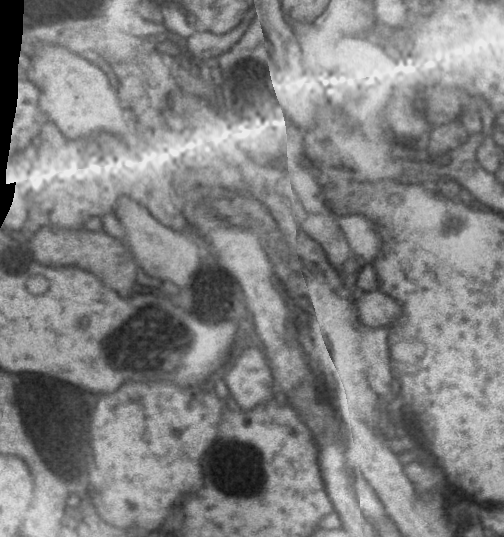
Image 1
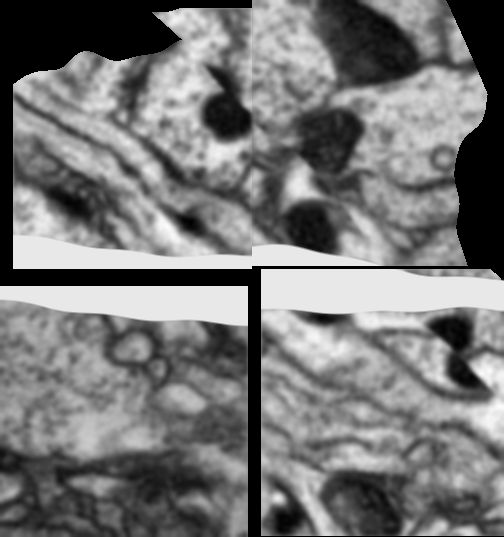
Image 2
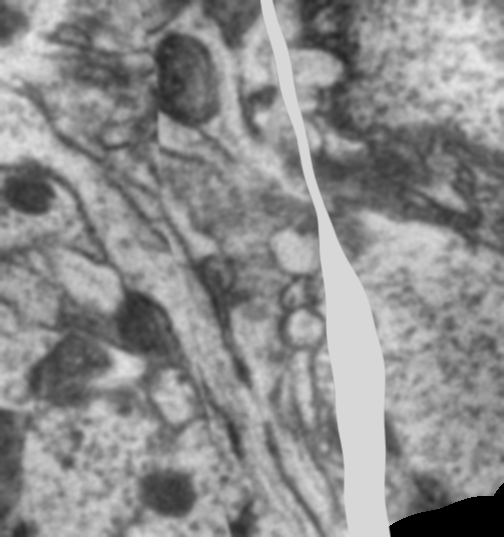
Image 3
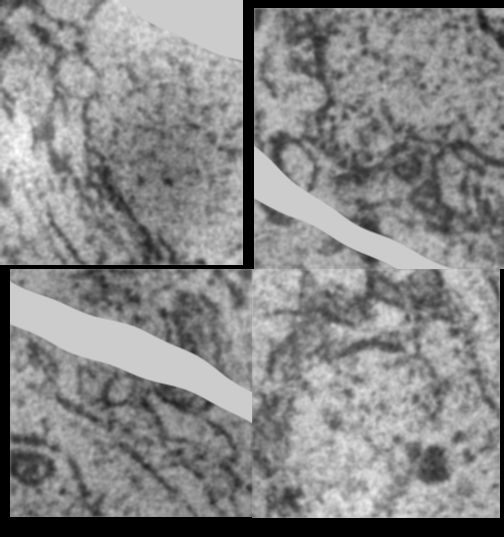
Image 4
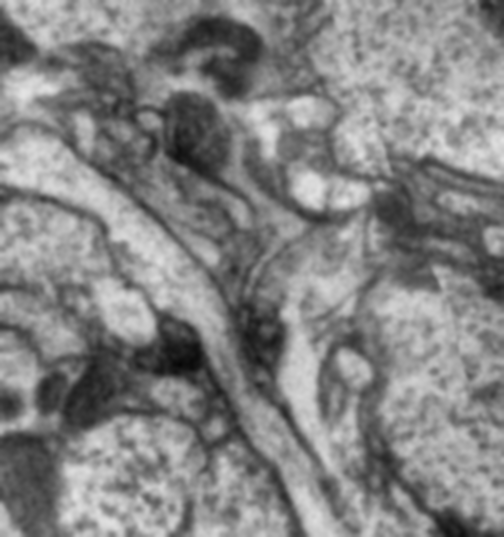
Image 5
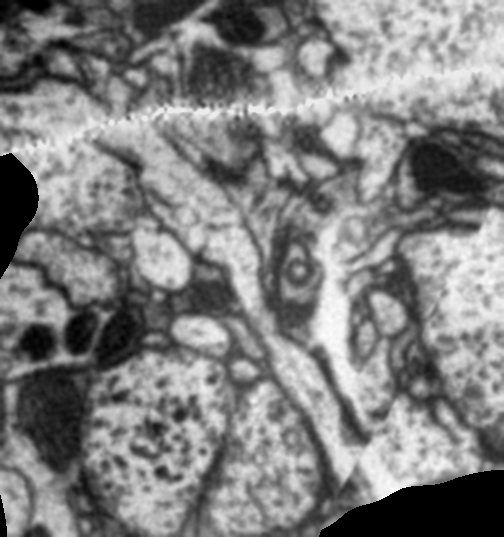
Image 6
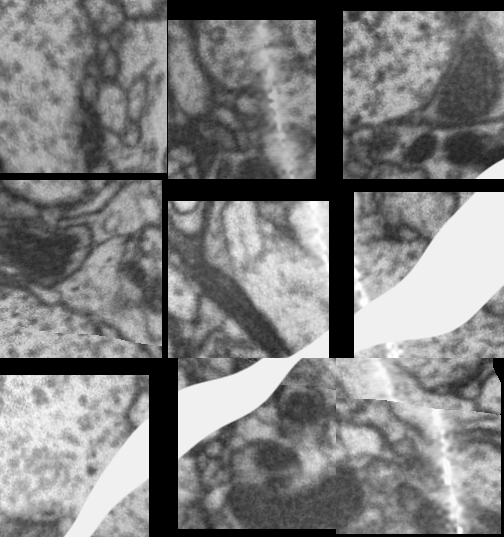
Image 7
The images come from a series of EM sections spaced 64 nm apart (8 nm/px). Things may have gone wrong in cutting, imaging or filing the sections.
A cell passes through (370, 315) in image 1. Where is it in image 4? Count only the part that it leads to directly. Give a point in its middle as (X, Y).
(77, 77)

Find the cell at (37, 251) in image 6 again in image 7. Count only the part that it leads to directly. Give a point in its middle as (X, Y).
(415, 198)

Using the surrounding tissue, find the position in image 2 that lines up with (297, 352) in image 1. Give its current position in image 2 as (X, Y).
(232, 239)

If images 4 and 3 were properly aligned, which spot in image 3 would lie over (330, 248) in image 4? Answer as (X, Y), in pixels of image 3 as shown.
(307, 228)

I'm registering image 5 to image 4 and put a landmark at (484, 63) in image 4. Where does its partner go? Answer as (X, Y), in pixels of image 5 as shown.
(476, 50)

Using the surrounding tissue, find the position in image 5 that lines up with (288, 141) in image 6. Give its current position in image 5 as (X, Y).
(255, 201)

